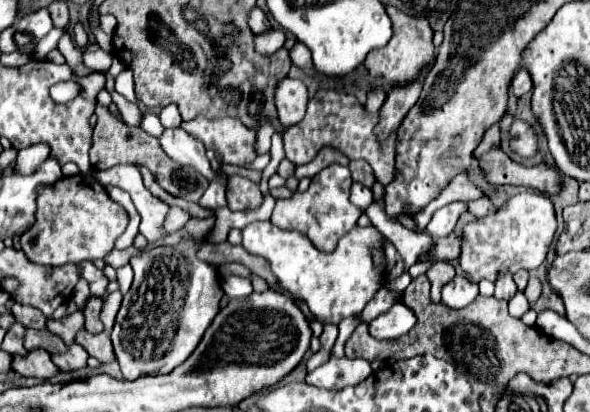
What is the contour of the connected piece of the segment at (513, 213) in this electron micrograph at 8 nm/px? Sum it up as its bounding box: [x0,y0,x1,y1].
[458,191,556,283]

